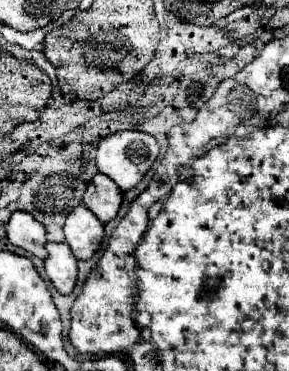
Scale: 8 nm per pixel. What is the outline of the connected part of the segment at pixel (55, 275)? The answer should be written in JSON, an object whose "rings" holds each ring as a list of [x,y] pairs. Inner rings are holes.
{"rings":[[[46,244],[46,274],[60,294],[70,294],[76,286],[78,266],[68,244]]]}

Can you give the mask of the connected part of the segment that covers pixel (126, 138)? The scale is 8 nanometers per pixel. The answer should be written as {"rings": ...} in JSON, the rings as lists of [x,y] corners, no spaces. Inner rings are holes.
{"rings":[[[124,130],[124,132],[116,132],[106,136],[100,144],[98,144],[98,154],[96,154],[96,166],[102,174],[106,174],[108,178],[112,178],[124,192],[134,188],[144,174],[152,168],[154,160],[158,158],[158,142],[146,134],[146,132],[138,132],[138,130]]]}

